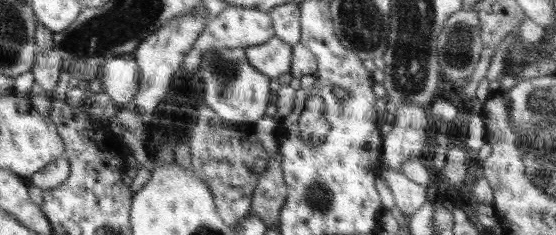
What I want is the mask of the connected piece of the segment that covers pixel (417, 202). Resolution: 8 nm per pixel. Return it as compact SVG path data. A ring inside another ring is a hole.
M391 168L381 169L380 176L387 180L392 190L395 206L410 218L410 216L423 206L427 194L426 185L420 185L411 181L402 171Z

